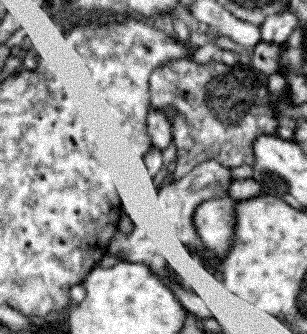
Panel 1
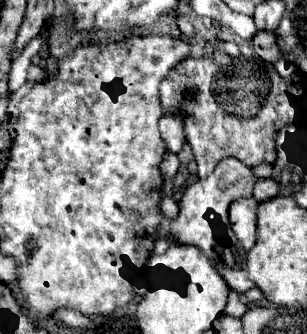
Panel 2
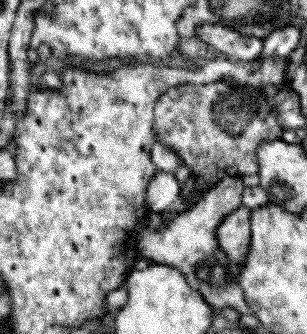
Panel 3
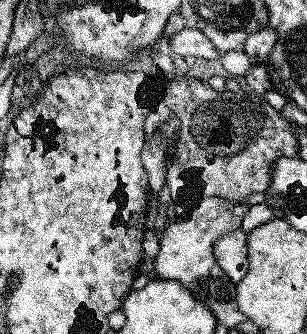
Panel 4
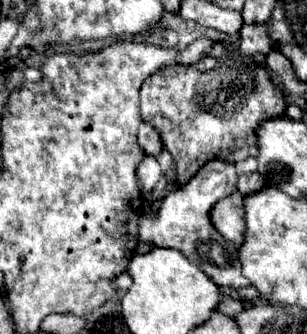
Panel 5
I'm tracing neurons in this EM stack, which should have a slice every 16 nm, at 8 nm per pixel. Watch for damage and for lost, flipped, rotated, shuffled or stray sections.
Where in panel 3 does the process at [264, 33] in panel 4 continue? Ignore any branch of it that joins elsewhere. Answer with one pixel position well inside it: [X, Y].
[283, 43]

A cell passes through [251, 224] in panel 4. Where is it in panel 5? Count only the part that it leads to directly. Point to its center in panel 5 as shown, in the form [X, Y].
[248, 185]

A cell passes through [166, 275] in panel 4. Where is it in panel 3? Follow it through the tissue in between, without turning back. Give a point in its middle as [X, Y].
[187, 245]

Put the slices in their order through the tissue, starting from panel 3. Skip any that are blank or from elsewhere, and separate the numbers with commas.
3, 5, 1, 2, 4

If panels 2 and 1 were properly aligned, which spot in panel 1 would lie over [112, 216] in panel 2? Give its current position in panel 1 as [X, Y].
[70, 221]

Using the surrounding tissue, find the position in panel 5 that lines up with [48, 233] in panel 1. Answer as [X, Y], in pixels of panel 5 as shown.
[85, 236]

